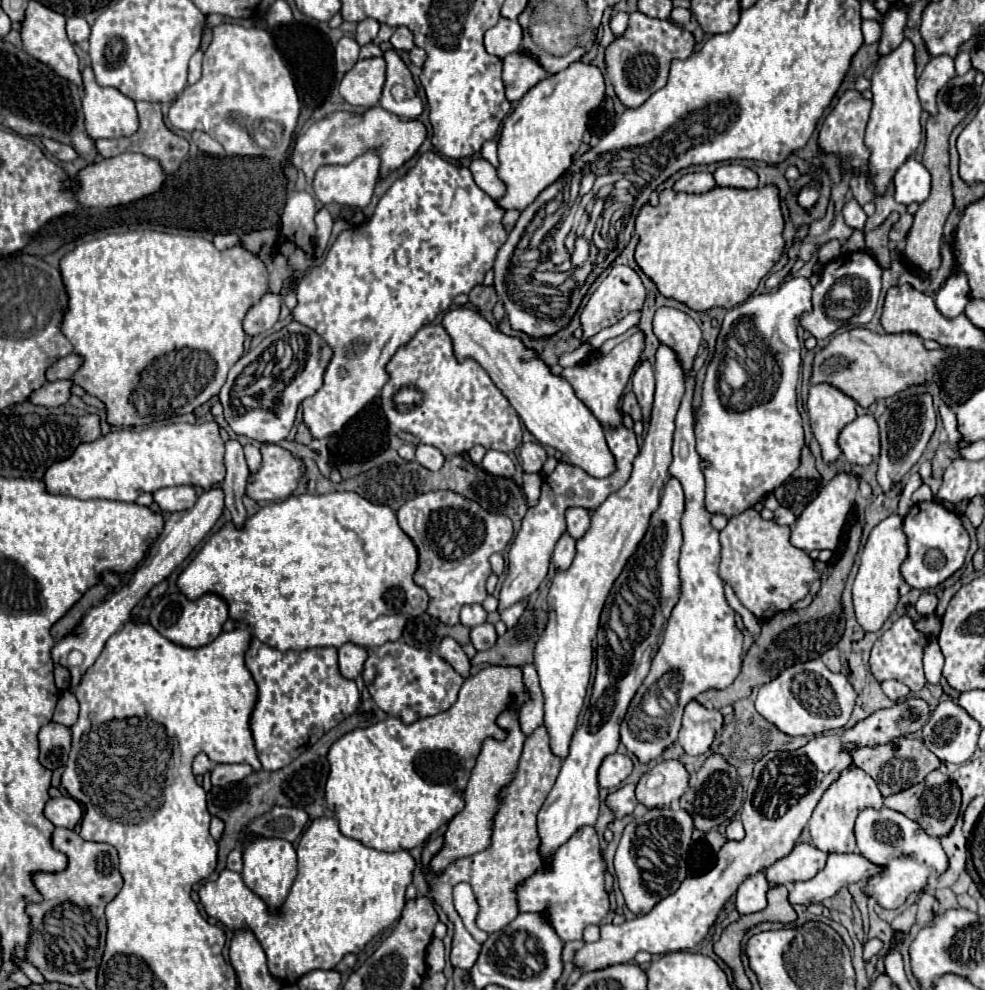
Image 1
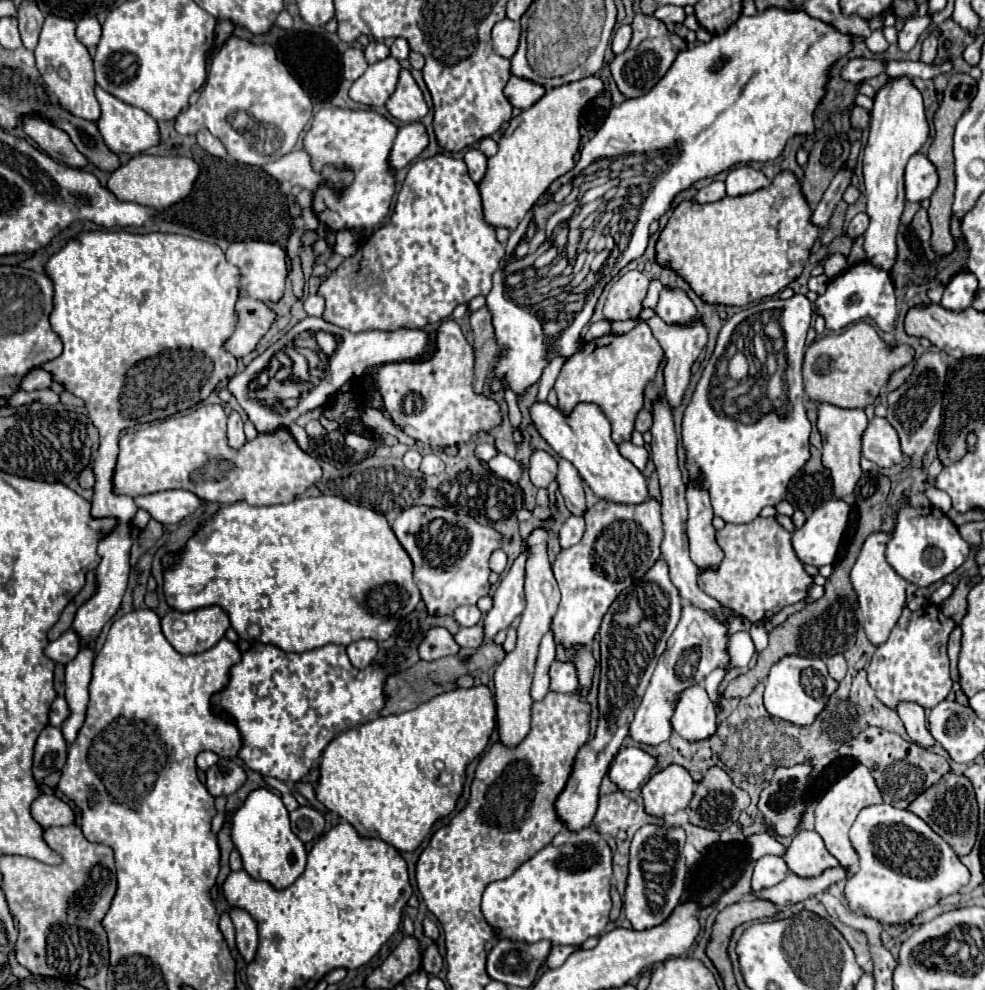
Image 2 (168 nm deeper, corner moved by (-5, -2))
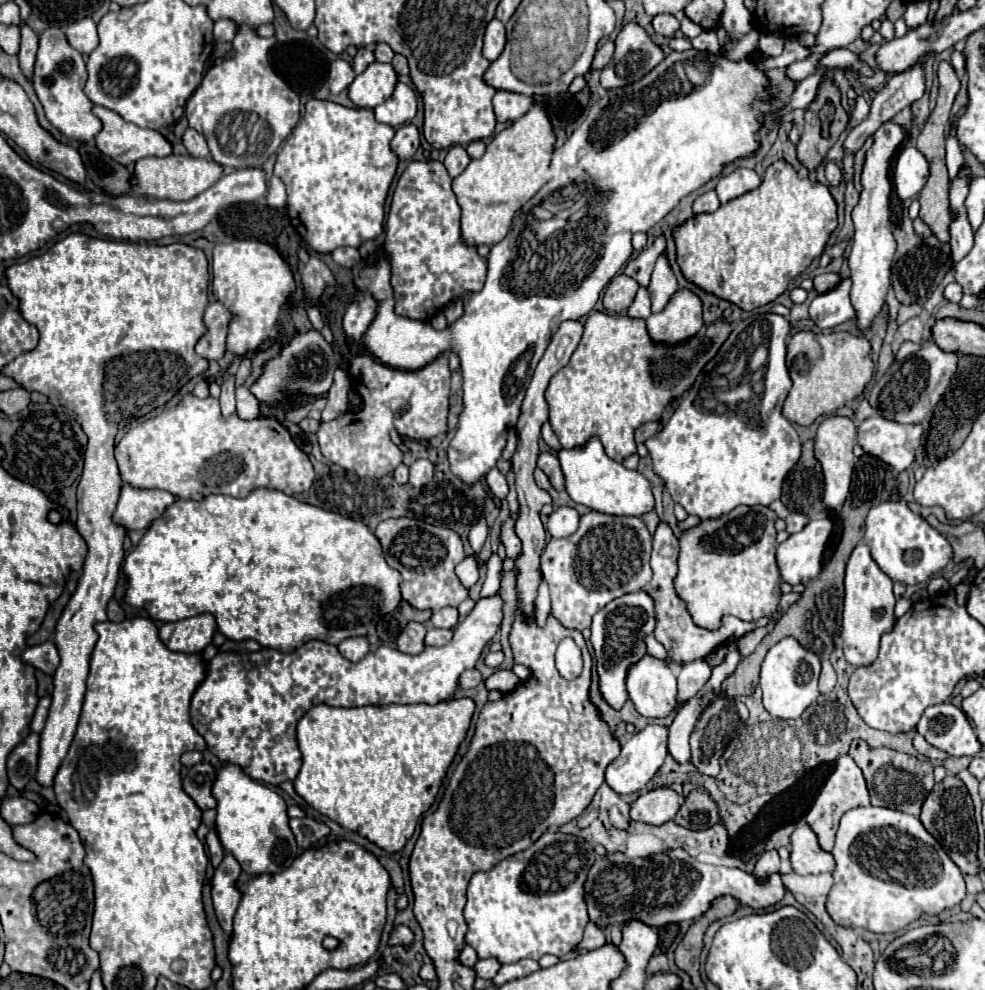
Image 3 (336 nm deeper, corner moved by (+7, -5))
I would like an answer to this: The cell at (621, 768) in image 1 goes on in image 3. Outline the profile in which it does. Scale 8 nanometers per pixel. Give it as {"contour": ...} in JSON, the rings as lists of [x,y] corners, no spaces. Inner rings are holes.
{"contour":[[[647,726],[643,732],[635,734],[627,744],[621,746],[621,754],[607,766],[605,782],[617,794],[639,792],[655,776],[655,772],[659,770],[659,766],[665,760],[665,754],[667,754],[667,728],[665,726]]]}

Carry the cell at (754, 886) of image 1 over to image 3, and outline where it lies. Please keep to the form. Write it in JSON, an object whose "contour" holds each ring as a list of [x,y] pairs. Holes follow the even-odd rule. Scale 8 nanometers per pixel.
{"contour":[[[769,850],[765,852],[757,864],[755,864],[755,870],[753,870],[753,876],[759,884],[765,884],[767,878],[773,874],[773,872],[779,872],[779,856],[775,850]]]}

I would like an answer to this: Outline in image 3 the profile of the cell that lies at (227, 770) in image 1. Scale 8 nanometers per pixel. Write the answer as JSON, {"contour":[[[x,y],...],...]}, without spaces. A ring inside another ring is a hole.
{"contour":[[[199,762],[193,768],[189,768],[183,780],[185,792],[195,800],[195,804],[201,810],[209,810],[217,806],[217,800],[213,796],[215,778],[217,778],[217,770],[209,762]]]}

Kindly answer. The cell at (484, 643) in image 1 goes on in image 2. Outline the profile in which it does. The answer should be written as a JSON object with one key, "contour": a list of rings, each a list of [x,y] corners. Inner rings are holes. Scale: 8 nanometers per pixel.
{"contour":[[[481,623],[475,625],[475,627],[467,627],[467,629],[461,627],[457,631],[457,635],[455,635],[455,643],[459,647],[473,647],[473,649],[481,647],[481,643],[483,643],[483,627],[481,627]]]}

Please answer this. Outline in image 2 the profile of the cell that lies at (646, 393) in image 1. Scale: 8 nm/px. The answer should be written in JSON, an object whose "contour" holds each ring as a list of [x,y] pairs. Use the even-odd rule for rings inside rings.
{"contour":[[[657,401],[653,405],[653,427],[651,427],[651,435],[653,435],[653,463],[657,467],[659,473],[659,483],[661,483],[661,497],[663,497],[663,543],[661,543],[661,555],[669,567],[669,577],[673,581],[673,585],[679,589],[679,595],[683,601],[707,611],[709,615],[715,615],[715,619],[719,619],[721,623],[731,623],[735,619],[735,613],[721,605],[717,599],[711,599],[707,593],[703,593],[697,585],[699,579],[699,569],[695,567],[695,563],[689,557],[689,545],[687,545],[687,535],[685,535],[685,523],[687,523],[687,503],[685,503],[685,485],[681,479],[681,471],[677,465],[677,437],[675,437],[675,429],[673,429],[673,417],[671,417],[671,409],[665,407],[661,401]]]}

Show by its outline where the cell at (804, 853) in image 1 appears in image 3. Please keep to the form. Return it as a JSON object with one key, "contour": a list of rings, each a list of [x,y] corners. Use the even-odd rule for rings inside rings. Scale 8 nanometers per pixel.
{"contour":[[[799,824],[797,830],[791,834],[791,868],[797,874],[821,874],[821,872],[833,872],[835,862],[831,854],[819,850],[817,838],[813,830],[807,824]]]}

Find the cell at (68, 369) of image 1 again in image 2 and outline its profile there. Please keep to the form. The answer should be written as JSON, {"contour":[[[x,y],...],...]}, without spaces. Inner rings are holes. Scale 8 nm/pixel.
{"contour":[[[33,369],[33,371],[29,371],[25,377],[23,377],[23,381],[19,383],[19,389],[23,389],[23,391],[35,391],[35,389],[47,389],[47,387],[51,387],[51,375],[49,373],[45,373],[45,371],[41,371],[41,369]]]}

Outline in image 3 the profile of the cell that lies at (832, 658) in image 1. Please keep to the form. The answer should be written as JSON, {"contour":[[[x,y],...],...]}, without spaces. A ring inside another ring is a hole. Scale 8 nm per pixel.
{"contour":[[[821,660],[821,676],[819,676],[819,692],[829,694],[835,686],[835,670],[829,660]]]}

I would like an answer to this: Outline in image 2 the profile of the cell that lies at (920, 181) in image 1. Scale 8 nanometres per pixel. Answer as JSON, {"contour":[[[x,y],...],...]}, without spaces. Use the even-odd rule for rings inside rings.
{"contour":[[[917,153],[909,159],[905,169],[905,191],[907,201],[923,201],[931,197],[937,187],[937,169],[927,155]]]}

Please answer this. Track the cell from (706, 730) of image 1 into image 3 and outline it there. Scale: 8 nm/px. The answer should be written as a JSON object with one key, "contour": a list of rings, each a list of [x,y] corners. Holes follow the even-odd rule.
{"contour":[[[651,656],[631,666],[627,672],[627,692],[637,712],[647,718],[667,718],[681,708],[675,672]]]}

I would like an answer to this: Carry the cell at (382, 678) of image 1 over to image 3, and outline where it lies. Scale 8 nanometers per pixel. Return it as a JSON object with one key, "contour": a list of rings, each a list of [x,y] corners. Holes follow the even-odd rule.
{"contour":[[[475,668],[473,670],[465,670],[461,674],[461,678],[459,678],[459,688],[475,688],[481,682],[483,682],[483,678]]]}

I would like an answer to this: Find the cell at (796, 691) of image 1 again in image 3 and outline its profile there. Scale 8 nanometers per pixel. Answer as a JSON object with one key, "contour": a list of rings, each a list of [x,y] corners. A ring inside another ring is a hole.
{"contour":[[[785,638],[779,644],[775,644],[763,664],[761,664],[761,678],[759,678],[759,686],[763,690],[763,706],[765,710],[775,716],[775,718],[799,718],[805,708],[819,696],[819,688],[817,688],[817,678],[821,672],[821,664],[819,658],[805,650],[803,646],[799,646],[799,642],[795,642],[793,638]]]}

